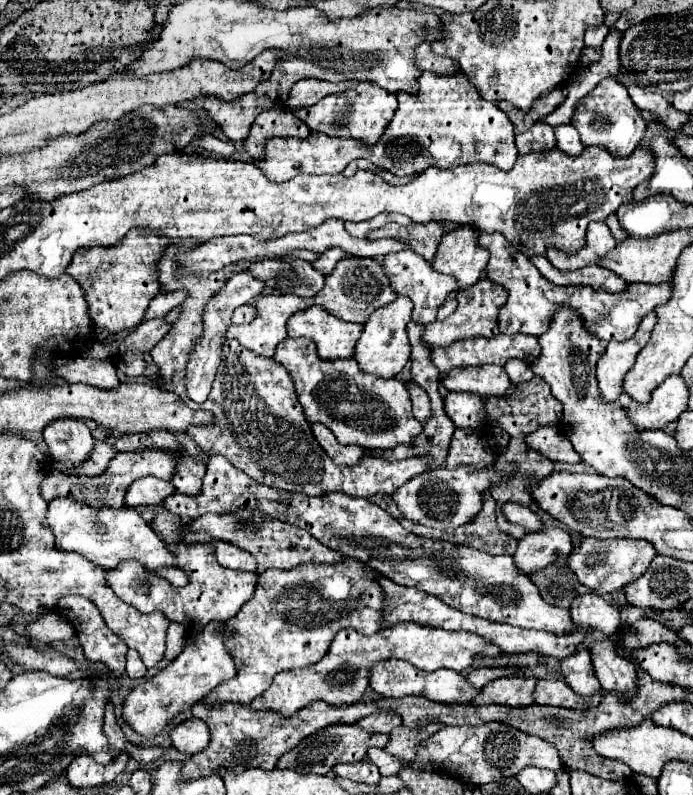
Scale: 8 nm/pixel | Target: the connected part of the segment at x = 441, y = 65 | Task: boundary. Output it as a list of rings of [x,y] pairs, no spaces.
[[[428,41],[422,43],[420,49],[416,49],[416,59],[418,59],[418,67],[424,71],[430,71],[430,73],[452,75],[452,73],[460,71],[458,63],[454,63],[452,59],[444,59],[442,55],[436,55]]]

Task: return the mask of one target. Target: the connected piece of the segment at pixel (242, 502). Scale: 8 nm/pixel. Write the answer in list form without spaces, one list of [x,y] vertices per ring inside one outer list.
[[[216,455],[208,461],[202,493],[198,497],[174,493],[164,501],[164,505],[170,513],[176,513],[180,517],[186,515],[190,519],[196,519],[204,513],[234,511],[238,507],[260,509],[268,517],[282,519],[306,529],[332,551],[368,563],[372,569],[380,571],[380,575],[392,579],[394,583],[416,587],[420,591],[436,595],[458,611],[492,619],[496,623],[508,623],[524,629],[542,629],[556,635],[566,635],[578,629],[568,609],[546,603],[540,597],[536,585],[526,575],[520,575],[520,571],[516,571],[514,559],[510,555],[488,555],[472,547],[418,537],[406,531],[398,523],[398,519],[390,517],[384,509],[368,499],[342,493],[308,497],[304,493],[290,493],[276,487],[266,487],[256,483],[244,471],[232,467],[228,459]]]

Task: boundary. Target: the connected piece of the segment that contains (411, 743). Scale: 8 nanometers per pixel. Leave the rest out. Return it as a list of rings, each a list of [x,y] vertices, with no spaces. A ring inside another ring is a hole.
[[[428,723],[420,729],[408,729],[408,727],[396,727],[390,731],[390,741],[386,745],[386,751],[396,755],[396,757],[404,757],[406,763],[414,759],[416,753],[416,745],[420,741],[424,741],[428,735],[432,735],[434,731],[442,729],[442,723]]]

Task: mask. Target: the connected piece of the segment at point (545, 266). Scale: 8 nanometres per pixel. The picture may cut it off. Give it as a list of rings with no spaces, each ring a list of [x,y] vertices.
[[[542,255],[530,257],[530,261],[538,267],[542,277],[546,277],[556,285],[588,285],[596,291],[606,291],[606,293],[624,293],[628,287],[628,283],[620,275],[616,275],[606,267],[592,265],[576,271],[560,271],[552,267],[552,263]]]

